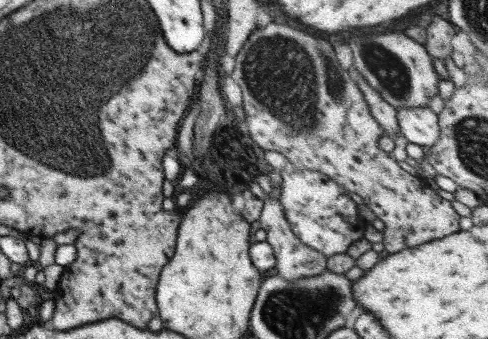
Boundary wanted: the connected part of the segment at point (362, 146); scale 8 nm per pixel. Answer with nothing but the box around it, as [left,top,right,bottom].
[227,23,460,253]

